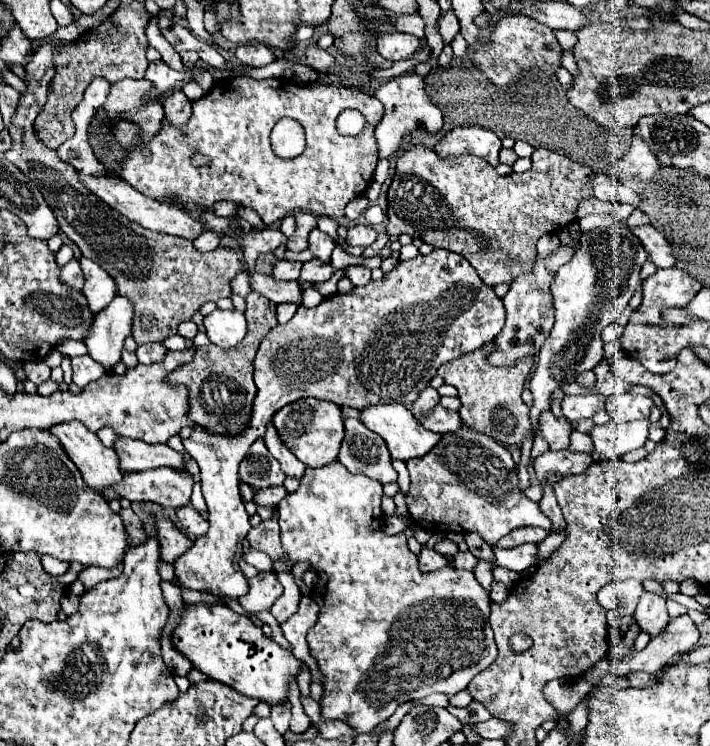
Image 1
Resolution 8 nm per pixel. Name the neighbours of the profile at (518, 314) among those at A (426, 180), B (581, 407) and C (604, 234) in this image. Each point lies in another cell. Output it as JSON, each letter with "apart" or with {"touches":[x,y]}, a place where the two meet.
{"A":{"touches":[525,273]},"B":"apart","C":{"touches":[553,303]}}

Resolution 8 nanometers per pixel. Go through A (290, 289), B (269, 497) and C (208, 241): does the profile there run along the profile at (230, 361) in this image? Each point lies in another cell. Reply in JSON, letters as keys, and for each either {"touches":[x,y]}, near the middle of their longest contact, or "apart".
{"A":{"touches":[265,297]},"B":"apart","C":"apart"}

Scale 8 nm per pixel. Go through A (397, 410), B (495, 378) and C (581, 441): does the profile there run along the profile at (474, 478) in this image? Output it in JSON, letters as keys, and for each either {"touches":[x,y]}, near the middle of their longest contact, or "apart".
{"A":{"touches":[425,453]},"B":{"touches":[486,435]},"C":"apart"}

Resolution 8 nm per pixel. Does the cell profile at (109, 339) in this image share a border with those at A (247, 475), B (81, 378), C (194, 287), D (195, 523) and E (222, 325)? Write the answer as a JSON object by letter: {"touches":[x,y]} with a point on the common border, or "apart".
{"A":"apart","B":{"touches":[97,361]},"C":{"touches":[133,309]},"D":"apart","E":"apart"}

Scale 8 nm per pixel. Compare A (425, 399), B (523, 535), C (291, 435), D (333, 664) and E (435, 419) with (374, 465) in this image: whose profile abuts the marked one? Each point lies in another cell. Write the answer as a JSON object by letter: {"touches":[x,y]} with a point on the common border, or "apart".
{"A":"apart","B":"apart","C":{"touches":[342,438]},"D":{"touches":[359,473]},"E":"apart"}

